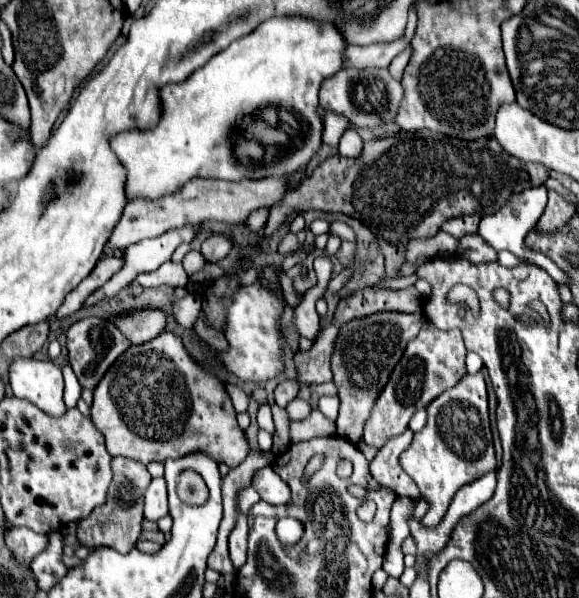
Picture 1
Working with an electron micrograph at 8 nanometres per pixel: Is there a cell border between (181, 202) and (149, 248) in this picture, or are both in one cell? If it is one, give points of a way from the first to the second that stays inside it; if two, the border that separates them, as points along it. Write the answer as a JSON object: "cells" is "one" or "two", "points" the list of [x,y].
{"cells":"two","points":[[123,250],[144,239],[160,237],[160,235],[172,229],[179,229],[188,225],[201,226]]}

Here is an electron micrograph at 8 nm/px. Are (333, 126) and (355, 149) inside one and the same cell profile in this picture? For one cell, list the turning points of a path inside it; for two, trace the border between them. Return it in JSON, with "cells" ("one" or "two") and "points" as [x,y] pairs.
{"cells":"two","points":[[338,148],[340,139],[342,138],[344,131],[346,131],[346,129],[349,129],[350,125]]}

